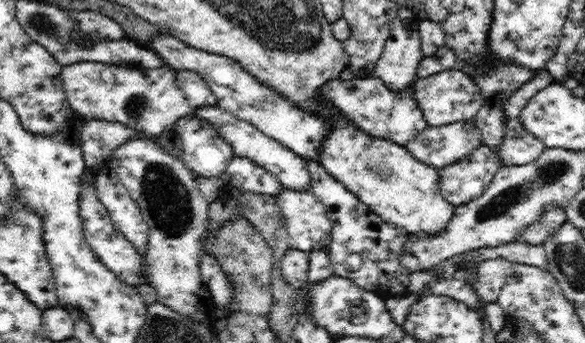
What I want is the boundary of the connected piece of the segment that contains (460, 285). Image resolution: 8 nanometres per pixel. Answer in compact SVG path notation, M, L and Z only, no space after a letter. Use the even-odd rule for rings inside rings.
M306 160L306 168L310 172L311 191L314 193L318 201L327 208L328 218L332 221L332 238L327 246L330 262L332 263L332 271L334 275L338 275L347 279L352 279L357 285L364 290L376 293L381 298L389 298L392 293L394 298L402 298L407 294L430 294L432 296L450 296L455 297L458 301L464 301L470 307L484 306L480 301L478 293L462 278L450 279L438 275L437 267L432 267L428 272L418 272L418 274L401 274L401 264L399 257L401 256L401 248L408 240L408 231L394 227L382 220L381 216L374 214L367 204L364 204L355 194L352 194L341 182L338 182L333 176L328 174L327 170L317 160Z

